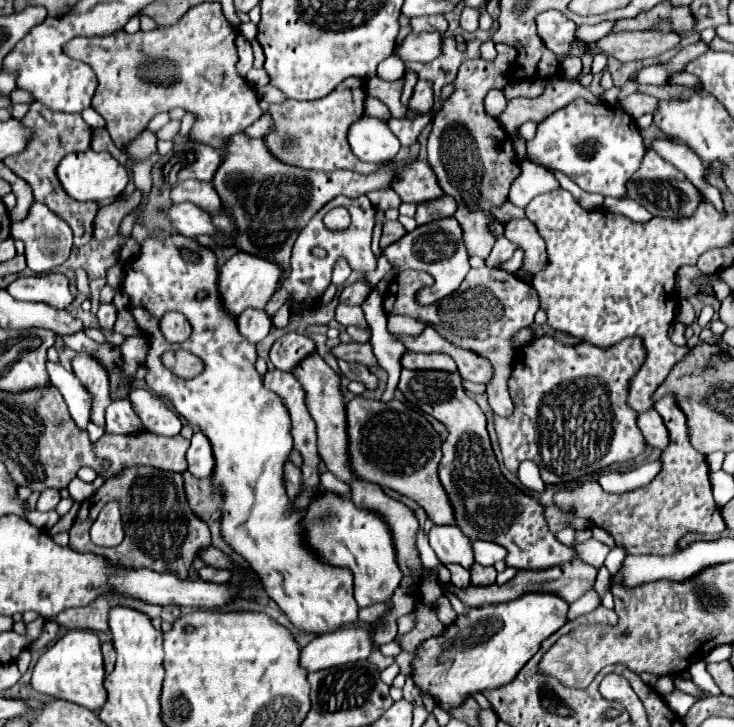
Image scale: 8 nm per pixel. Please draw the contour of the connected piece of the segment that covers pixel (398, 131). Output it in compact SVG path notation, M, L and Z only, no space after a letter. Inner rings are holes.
M424 114L424 116L418 116L414 120L408 120L408 118L390 118L388 120L388 126L390 130L394 132L394 136L400 140L402 146L412 146L418 138L418 134L422 132L422 128L430 122L430 114Z

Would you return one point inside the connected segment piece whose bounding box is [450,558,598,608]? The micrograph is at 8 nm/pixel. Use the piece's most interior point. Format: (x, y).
(570, 581)

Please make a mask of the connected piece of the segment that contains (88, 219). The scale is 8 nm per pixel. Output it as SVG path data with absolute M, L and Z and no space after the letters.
M34 102L30 104L30 112L24 116L22 120L28 128L32 128L34 138L30 140L28 148L22 154L16 156L8 156L4 158L4 164L8 168L12 168L12 172L16 176L20 176L22 180L26 180L30 186L34 186L34 196L36 202L46 204L52 212L56 212L56 216L60 216L74 232L74 246L82 246L92 238L92 226L94 226L94 216L98 212L96 202L76 202L72 200L64 188L60 186L58 178L56 178L56 168L58 162L62 160L62 156L66 156L72 150L84 150L90 148L90 136L92 130L84 124L80 114L64 114L64 112L52 112L50 108L44 108L44 104Z

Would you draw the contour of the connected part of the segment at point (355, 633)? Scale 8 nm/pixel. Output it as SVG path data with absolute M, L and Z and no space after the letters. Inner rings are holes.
M374 624L370 628L366 628L366 626L346 626L346 628L340 628L336 632L318 636L308 646L302 648L300 666L306 668L308 672L318 672L318 670L324 670L324 668L334 668L334 666L366 660L372 654L372 646L374 646L372 632L374 632Z

